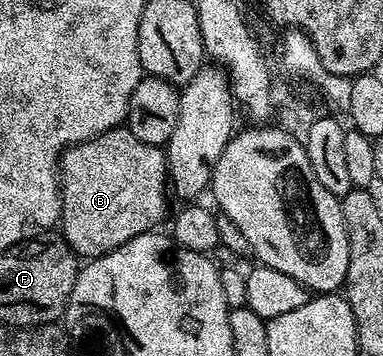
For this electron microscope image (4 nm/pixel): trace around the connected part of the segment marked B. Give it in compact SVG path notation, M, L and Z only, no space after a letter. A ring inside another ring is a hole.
M124 125L110 129L93 139L88 139L85 143L72 144L60 157L58 178L60 181L60 221L58 227L72 250L76 252L77 256L83 257L85 260L96 259L100 255L105 255L122 245L126 245L126 241L130 241L142 233L157 230L161 226L159 223L163 221L164 214L168 211L168 199L164 196L164 187L166 191L166 184L170 179L167 154L160 147L150 145L146 141L138 141L138 137L134 137L134 133L130 133L127 126Z

